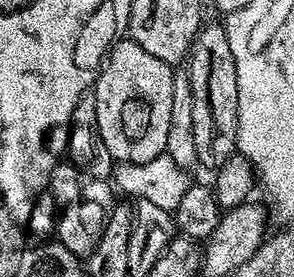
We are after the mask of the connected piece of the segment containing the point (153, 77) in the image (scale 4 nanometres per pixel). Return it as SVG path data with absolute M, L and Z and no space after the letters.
M119 39L111 46L99 71L99 78L95 80L93 96L97 107L97 127L101 131L101 139L105 139L105 147L109 147L109 155L115 158L116 162L132 165L164 156L169 139L169 123L173 119L175 78L176 74L172 66L157 59L157 55L149 55L149 51L145 51L145 47L141 47L136 41Z

